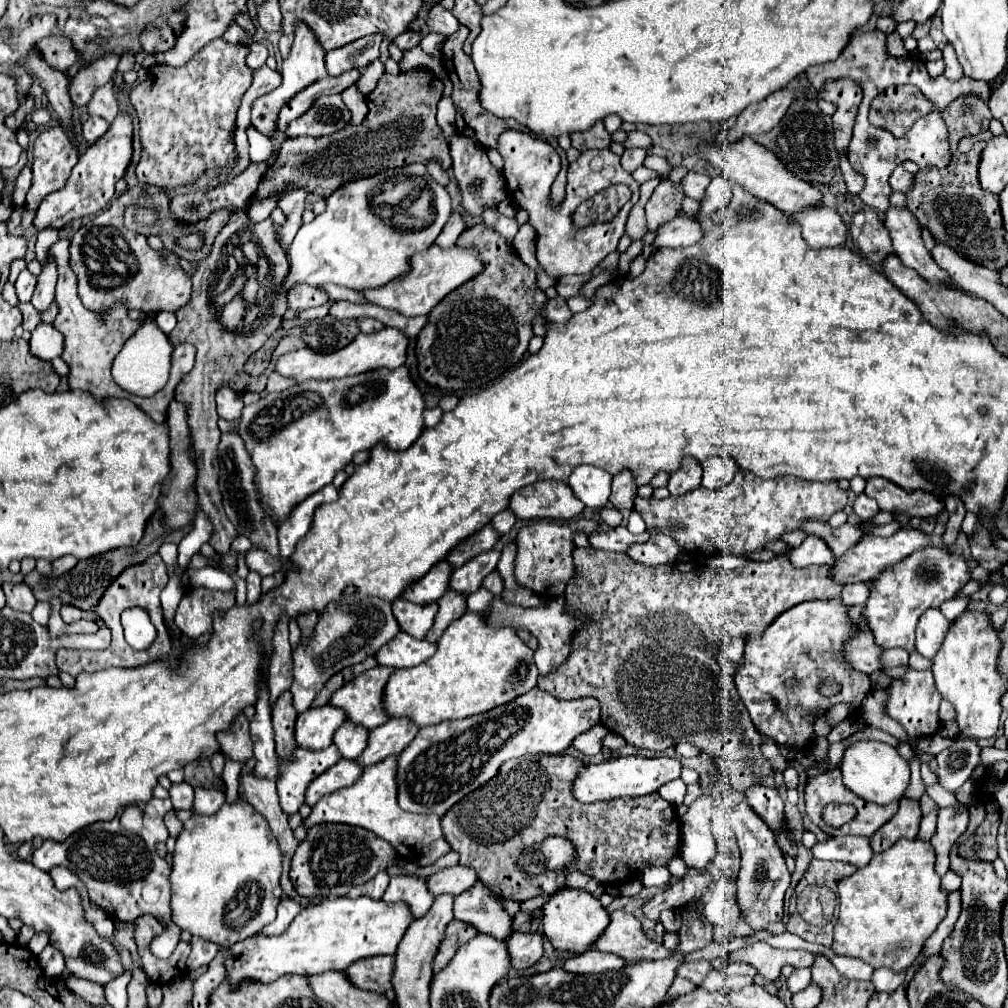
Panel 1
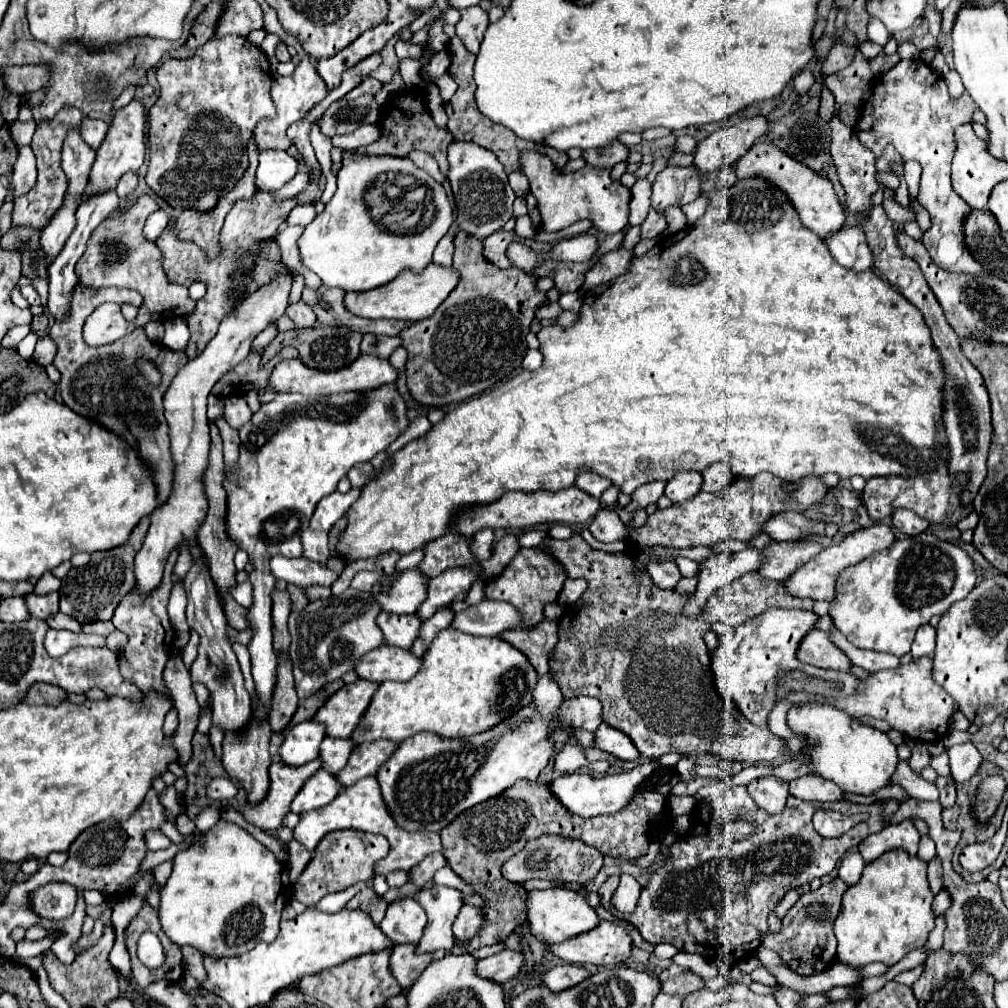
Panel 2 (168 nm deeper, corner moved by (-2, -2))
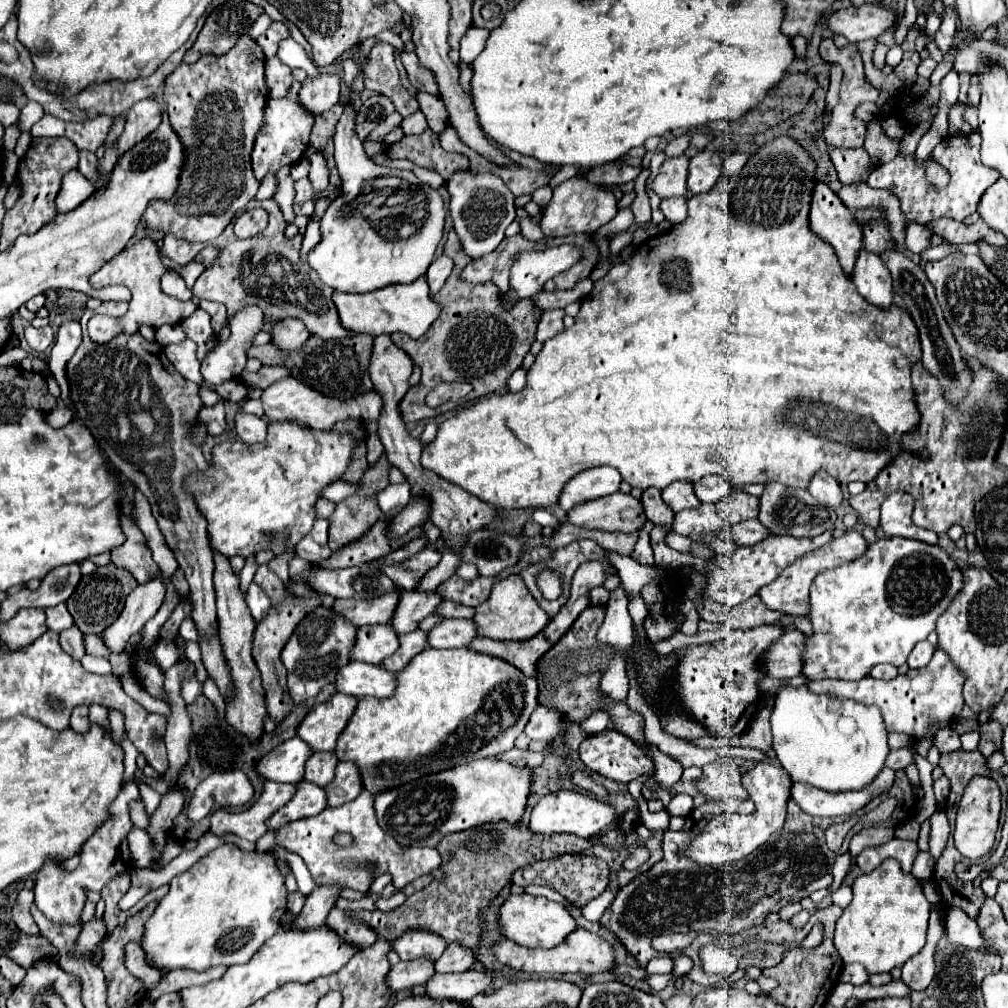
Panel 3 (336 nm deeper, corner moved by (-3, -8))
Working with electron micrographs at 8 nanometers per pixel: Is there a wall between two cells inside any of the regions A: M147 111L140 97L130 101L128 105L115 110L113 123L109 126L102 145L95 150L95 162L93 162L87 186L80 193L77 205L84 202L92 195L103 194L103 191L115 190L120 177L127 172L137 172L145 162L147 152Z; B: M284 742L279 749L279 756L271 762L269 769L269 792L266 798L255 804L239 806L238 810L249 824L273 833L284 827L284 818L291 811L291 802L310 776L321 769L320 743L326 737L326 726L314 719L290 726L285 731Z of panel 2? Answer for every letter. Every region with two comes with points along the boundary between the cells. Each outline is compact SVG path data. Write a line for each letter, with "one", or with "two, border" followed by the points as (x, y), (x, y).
A: one
B: two, border (318, 757), (300, 765), (290, 765), (276, 759)

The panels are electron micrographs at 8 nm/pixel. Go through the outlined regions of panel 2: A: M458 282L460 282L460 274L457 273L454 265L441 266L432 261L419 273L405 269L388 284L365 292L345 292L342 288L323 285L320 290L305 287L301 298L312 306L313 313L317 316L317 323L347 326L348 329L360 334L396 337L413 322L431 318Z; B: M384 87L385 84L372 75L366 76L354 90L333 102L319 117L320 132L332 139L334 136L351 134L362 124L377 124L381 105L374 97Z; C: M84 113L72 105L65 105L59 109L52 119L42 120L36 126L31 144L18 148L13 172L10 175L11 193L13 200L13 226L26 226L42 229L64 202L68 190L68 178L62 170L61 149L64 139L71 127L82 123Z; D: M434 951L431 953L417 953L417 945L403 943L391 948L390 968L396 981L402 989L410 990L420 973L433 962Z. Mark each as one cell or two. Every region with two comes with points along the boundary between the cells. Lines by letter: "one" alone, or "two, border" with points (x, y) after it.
A: two, border (347, 292), (344, 304), (356, 314), (373, 319), (392, 318), (412, 322)
B: two, border (343, 97), (354, 99), (364, 94), (370, 94), (373, 97)
C: two, border (30, 145), (35, 158), (36, 180), (26, 193), (12, 199)
D: one

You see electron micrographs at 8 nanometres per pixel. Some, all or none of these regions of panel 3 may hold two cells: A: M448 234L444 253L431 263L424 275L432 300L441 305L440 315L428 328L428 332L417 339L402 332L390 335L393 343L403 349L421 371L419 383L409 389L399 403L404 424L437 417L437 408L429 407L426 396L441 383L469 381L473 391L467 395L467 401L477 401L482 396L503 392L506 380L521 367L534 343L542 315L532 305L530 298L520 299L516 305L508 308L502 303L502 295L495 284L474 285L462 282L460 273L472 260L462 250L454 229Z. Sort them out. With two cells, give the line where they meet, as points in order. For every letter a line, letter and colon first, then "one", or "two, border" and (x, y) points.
A: two, border (444, 252), (453, 265), (444, 284), (432, 295)

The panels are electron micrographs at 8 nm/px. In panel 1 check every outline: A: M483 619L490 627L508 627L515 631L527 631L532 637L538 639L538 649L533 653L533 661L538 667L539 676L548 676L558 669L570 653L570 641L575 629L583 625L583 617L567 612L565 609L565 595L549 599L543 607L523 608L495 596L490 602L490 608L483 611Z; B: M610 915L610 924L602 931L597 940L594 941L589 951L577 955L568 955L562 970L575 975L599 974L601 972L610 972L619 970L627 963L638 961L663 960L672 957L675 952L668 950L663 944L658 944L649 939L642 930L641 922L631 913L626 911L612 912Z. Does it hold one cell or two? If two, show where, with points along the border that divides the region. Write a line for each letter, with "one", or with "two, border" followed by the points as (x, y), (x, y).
A: one
B: two, border (589, 951), (606, 951), (622, 957), (627, 962)

